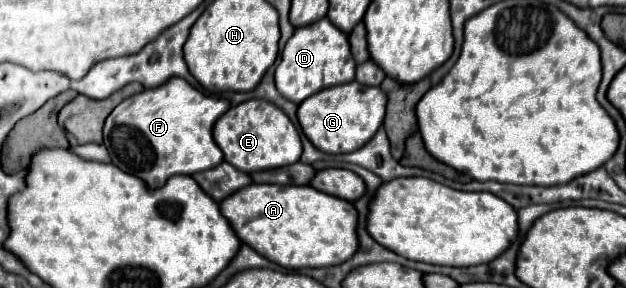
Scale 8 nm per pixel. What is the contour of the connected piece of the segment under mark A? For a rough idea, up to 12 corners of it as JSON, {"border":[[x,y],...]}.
{"border":[[252,184],[220,204],[236,236],[288,270],[356,252],[350,202]]}

